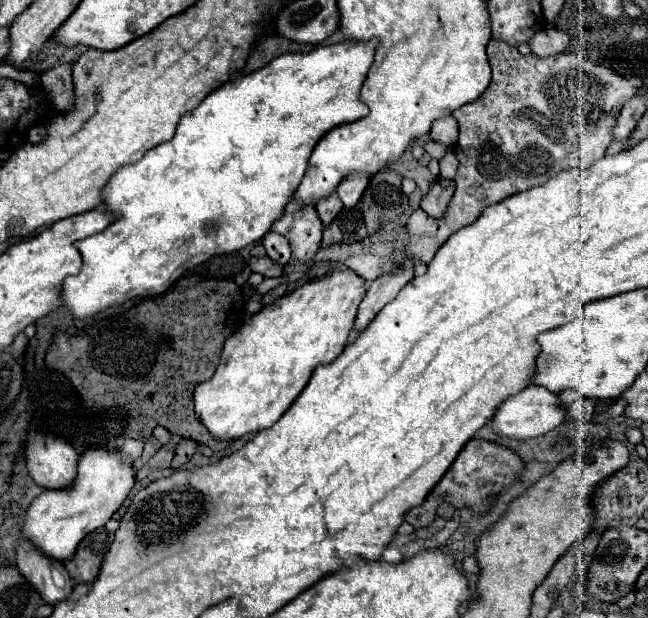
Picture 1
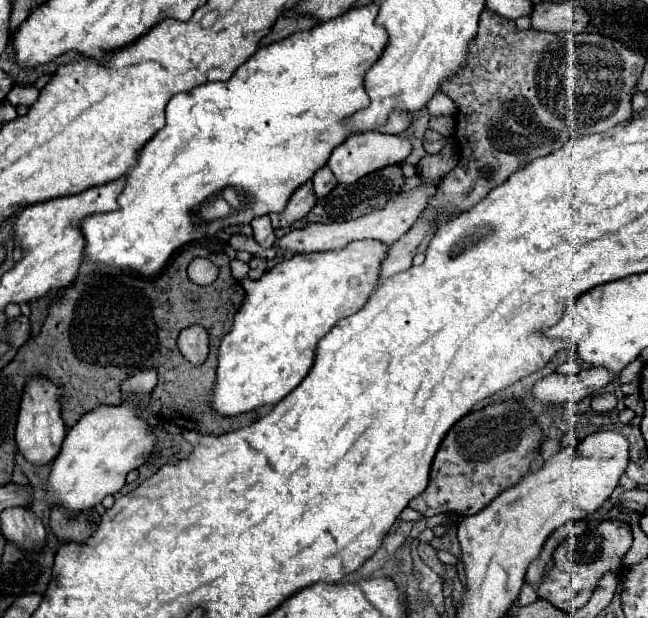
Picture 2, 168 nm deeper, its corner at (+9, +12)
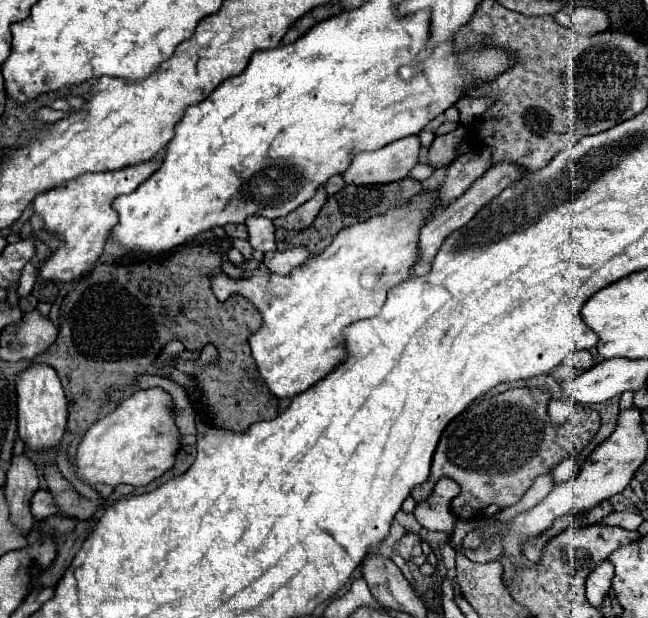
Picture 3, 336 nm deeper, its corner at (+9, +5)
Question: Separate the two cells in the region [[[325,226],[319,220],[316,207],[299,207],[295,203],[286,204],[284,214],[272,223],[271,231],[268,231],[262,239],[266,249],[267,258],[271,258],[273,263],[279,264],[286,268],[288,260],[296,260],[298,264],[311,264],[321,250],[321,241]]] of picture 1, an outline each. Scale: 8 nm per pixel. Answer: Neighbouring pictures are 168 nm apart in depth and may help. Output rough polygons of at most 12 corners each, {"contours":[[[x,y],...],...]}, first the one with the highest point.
{"contours":[[[286,204],[271,231],[288,239],[294,260],[311,264],[325,226],[316,207]],[[274,231],[262,239],[267,258],[286,268],[293,260],[288,239]]]}

